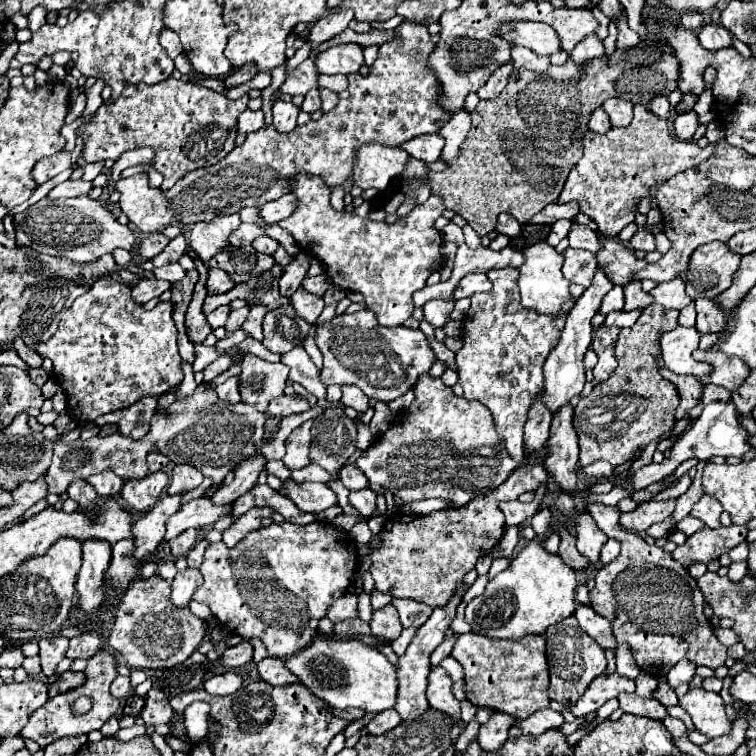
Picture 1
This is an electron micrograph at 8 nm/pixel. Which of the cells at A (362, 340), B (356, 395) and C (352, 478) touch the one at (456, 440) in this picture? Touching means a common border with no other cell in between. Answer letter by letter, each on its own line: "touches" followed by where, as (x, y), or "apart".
A: touches (418, 379)
B: apart
C: touches (362, 472)

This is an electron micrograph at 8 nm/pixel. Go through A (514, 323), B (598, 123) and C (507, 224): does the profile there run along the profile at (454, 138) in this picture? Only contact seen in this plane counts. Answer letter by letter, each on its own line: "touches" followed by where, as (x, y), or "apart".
A: apart
B: apart
C: apart

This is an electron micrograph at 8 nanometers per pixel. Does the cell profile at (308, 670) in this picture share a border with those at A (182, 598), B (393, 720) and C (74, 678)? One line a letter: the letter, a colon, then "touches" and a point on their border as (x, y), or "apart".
A: apart
B: touches (384, 710)
C: apart

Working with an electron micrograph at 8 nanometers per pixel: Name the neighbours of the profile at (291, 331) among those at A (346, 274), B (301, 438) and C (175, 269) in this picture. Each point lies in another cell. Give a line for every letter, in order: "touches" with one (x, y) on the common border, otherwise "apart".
A: apart
B: apart
C: apart

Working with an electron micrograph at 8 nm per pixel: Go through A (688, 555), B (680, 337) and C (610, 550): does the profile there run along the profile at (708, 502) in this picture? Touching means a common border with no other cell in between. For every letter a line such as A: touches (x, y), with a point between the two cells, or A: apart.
A: touches (712, 528)
B: apart
C: apart

